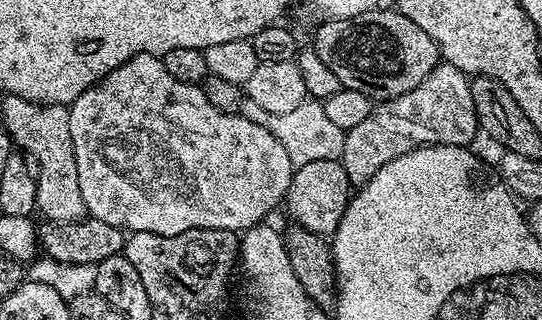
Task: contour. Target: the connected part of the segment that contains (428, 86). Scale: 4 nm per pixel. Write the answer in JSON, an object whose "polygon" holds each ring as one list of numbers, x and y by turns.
{"polygon":[[439,63,436,69,414,90,402,94,393,100,379,101,373,107,372,113,364,121,358,122,358,126,345,131,345,148,339,158,339,162,346,170,348,181,354,186,365,184,386,162,398,158,415,148,423,148,426,144,458,144,471,145,472,139,478,136,478,121,474,110,474,97,470,95,472,81,468,73,458,70,446,63]]}

